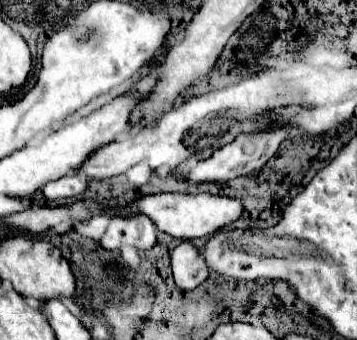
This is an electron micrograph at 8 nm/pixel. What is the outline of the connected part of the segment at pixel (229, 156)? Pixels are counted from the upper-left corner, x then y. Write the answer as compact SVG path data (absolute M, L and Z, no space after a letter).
M273 129L269 133L259 133L259 135L249 135L249 133L241 133L241 137L237 137L237 141L217 149L217 153L213 153L213 157L209 157L207 161L197 163L197 167L189 173L187 177L187 185L191 187L199 187L203 183L215 183L215 181L231 181L243 175L251 175L253 171L259 171L279 149L279 143L287 137L285 129Z

